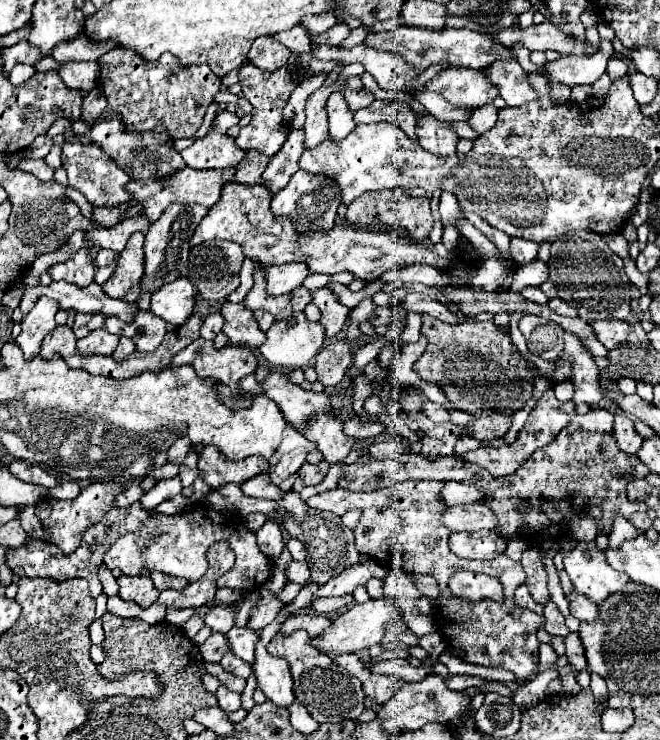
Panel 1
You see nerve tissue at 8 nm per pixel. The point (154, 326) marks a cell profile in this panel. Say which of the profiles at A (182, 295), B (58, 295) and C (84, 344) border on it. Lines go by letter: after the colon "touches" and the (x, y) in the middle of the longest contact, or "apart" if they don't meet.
A: touches (159, 317)
B: touches (123, 319)
C: touches (110, 332)

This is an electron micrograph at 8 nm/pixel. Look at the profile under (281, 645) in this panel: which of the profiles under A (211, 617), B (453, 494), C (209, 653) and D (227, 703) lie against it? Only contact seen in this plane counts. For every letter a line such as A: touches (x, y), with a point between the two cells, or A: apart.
A: apart
B: apart
C: apart
D: apart

